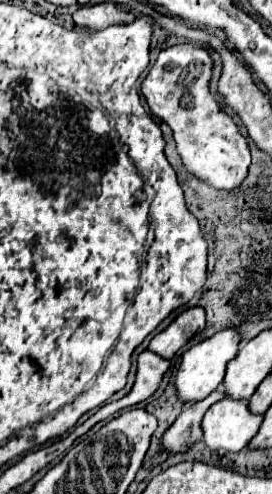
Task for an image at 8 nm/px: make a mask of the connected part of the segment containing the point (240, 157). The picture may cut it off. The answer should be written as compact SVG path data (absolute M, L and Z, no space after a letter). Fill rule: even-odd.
M179 43L159 53L155 65L143 81L143 95L153 115L173 129L177 151L187 169L201 181L209 181L215 189L235 189L247 177L251 153L247 139L235 121L221 109L217 97L209 89L213 77L213 59L207 47L199 43Z

